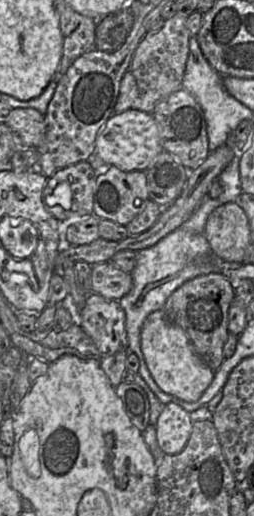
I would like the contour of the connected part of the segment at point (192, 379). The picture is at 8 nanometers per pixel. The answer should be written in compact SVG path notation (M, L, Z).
M163 310L154 311L146 317L141 329L141 350L158 387L185 402L196 402L214 378L215 372L195 351L187 334L169 322Z

